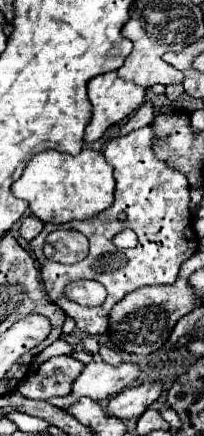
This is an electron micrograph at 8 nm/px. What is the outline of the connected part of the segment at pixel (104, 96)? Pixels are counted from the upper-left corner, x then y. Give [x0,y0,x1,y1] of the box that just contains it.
[86,71,146,141]

